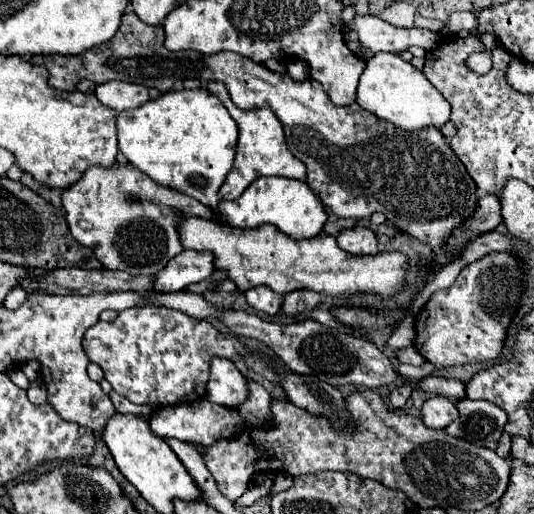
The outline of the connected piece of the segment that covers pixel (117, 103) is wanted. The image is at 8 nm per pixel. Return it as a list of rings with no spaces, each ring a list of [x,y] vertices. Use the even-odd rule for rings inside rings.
[[[109,81],[101,83],[95,89],[95,97],[101,105],[113,109],[115,113],[131,111],[149,101],[149,91],[143,85],[127,83],[127,81]]]

